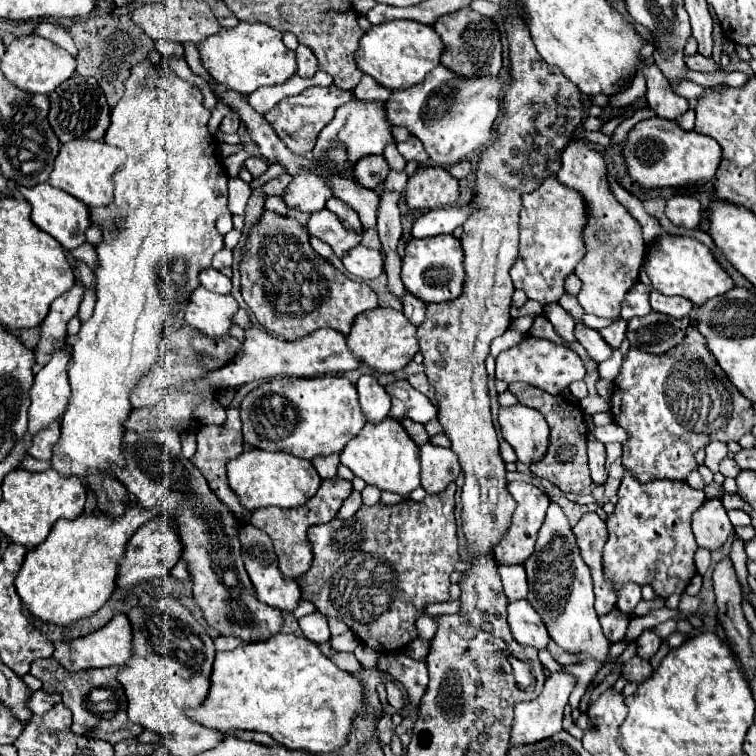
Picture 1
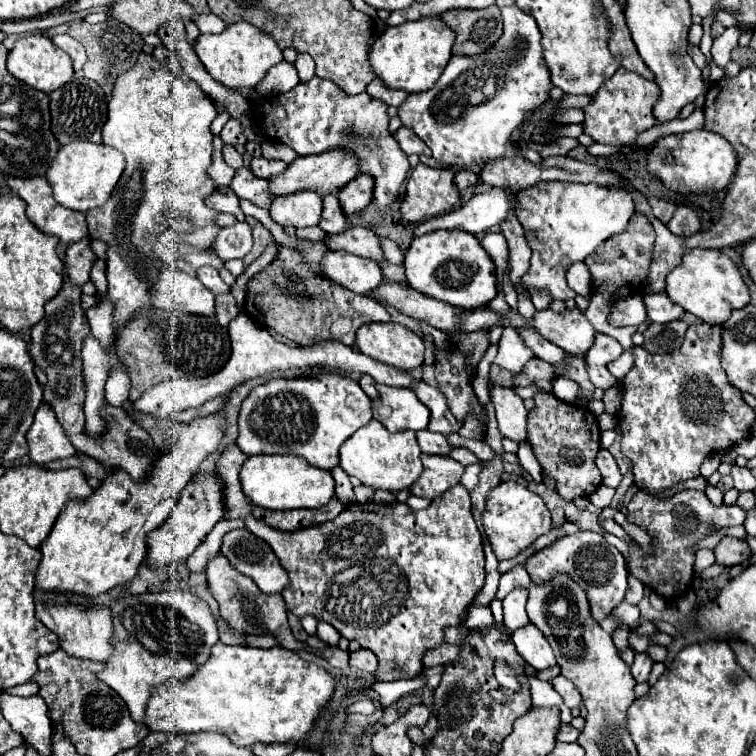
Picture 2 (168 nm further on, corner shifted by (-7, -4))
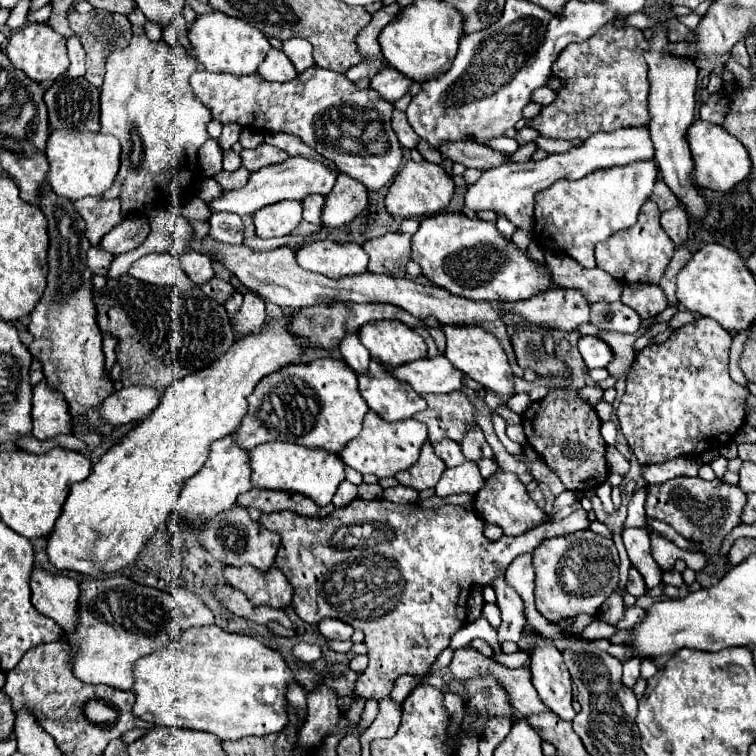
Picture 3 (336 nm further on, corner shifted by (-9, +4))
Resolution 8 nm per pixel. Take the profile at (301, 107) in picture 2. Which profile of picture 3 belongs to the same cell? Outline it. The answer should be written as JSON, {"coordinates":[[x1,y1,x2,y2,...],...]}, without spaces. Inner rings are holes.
{"coordinates":[[311,66,305,72,297,74,289,82,267,82,261,80,259,74,247,74,247,76,233,76,233,74,211,74,207,70,197,70,191,76,191,88,193,94,211,110,213,118,221,124,237,122,241,126,251,126,261,132,273,130,273,132,287,132,299,136,305,144,313,146,323,158,331,160,339,172,355,178,361,182,367,190,379,190,383,188,401,166,401,144,391,128,391,112,393,104,383,100,379,92,373,88,359,90,353,82,349,82,343,74,331,72,319,66]]}

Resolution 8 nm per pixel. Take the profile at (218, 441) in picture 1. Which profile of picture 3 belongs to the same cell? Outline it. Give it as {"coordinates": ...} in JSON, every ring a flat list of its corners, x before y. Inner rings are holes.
{"coordinates":[[355,498,325,518,305,518,285,510,263,514,259,522,281,534,281,550,277,552,275,564,293,586,293,604,299,618,307,624,317,624,323,618,337,618,363,630,365,646,369,650,369,666,357,678,353,694,375,700,389,698,399,676,423,680,429,674,437,656,449,646,451,636,465,624,467,598,473,584,491,584,499,572,507,570,515,556,533,552,541,540,587,530,591,524,587,512,577,508,571,516,559,522,547,522,521,536,503,536,501,540,491,542,483,534,483,520,479,520,477,514,467,512,463,506,443,506,433,510,419,504,393,504,385,498]]}

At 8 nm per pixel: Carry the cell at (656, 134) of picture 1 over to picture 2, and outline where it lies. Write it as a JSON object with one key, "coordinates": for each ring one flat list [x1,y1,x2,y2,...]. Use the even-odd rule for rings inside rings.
{"coordinates":[[693,130,683,134,661,136,647,154,647,170,661,180,665,188,681,194,711,194,727,188,737,166,735,150,723,136,709,130]]}

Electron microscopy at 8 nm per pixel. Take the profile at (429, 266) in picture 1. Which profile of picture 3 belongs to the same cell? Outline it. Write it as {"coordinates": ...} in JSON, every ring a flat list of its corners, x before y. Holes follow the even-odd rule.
{"coordinates":[[439,212,421,220,419,230,413,234,413,260,419,262,425,278,435,286,445,288,455,296,463,296,477,302,519,302,549,290,553,284,549,268,529,260,527,252,521,252,511,240,503,238,495,222,485,222,479,218,471,220,461,212]]}

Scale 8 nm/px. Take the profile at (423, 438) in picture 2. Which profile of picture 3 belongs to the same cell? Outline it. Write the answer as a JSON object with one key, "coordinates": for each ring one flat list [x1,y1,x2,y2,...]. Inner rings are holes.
{"coordinates":[[441,440,433,448,435,448,435,454,445,462,447,468,455,468,455,466,459,466,459,464,465,462,461,446,457,446,453,440]]}

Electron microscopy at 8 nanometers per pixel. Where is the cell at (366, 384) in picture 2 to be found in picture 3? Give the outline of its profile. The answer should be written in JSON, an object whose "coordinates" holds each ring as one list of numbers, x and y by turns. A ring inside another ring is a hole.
{"coordinates":[[347,332,339,344,339,350,345,358,345,362,355,370,355,372,365,372,367,364,371,360,367,348,359,342,359,334,357,332]]}

